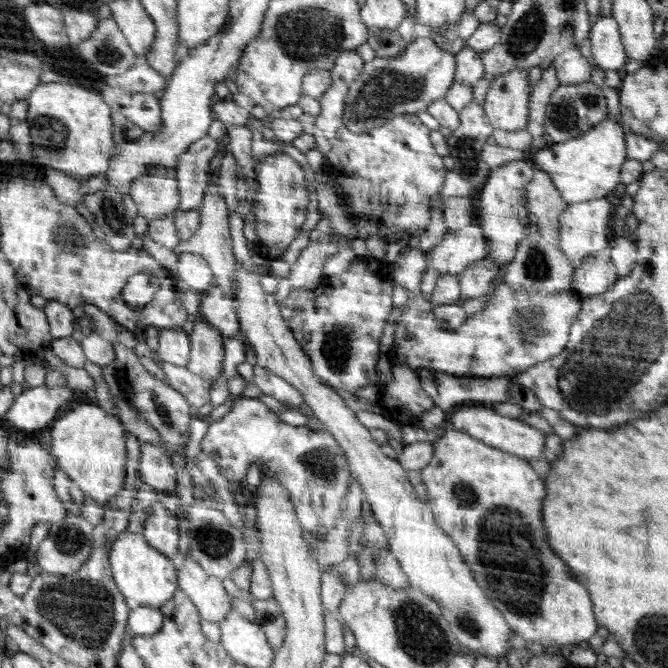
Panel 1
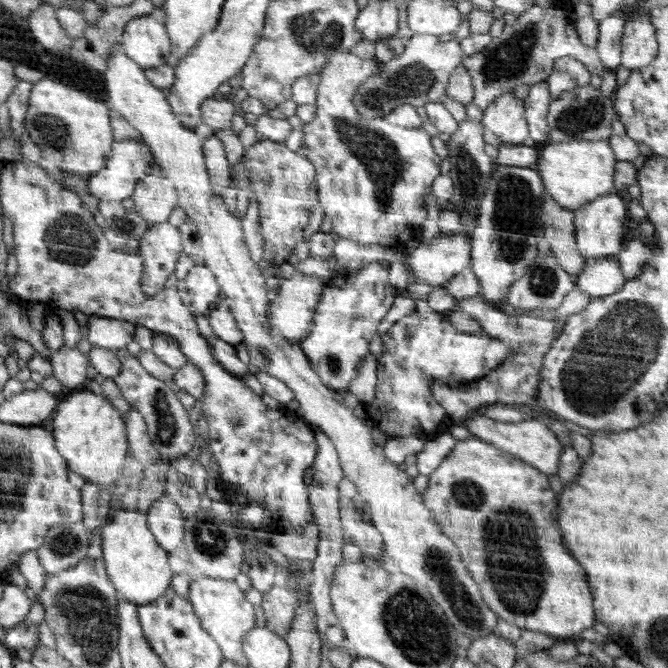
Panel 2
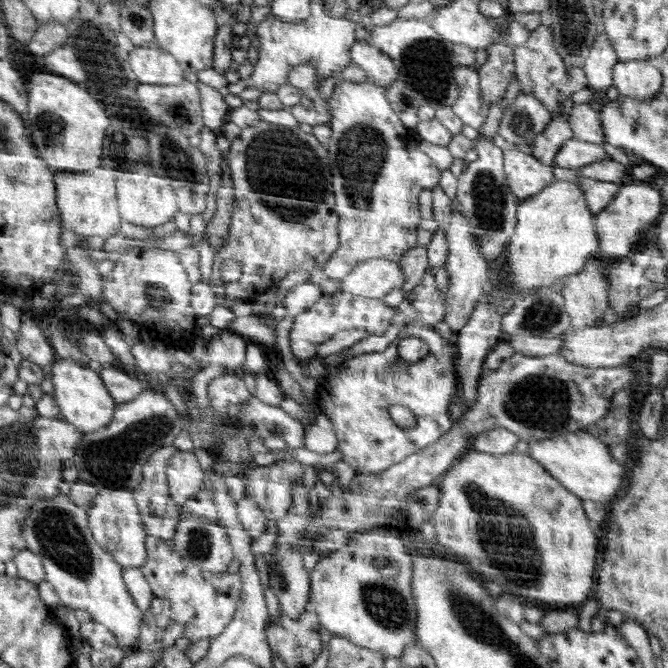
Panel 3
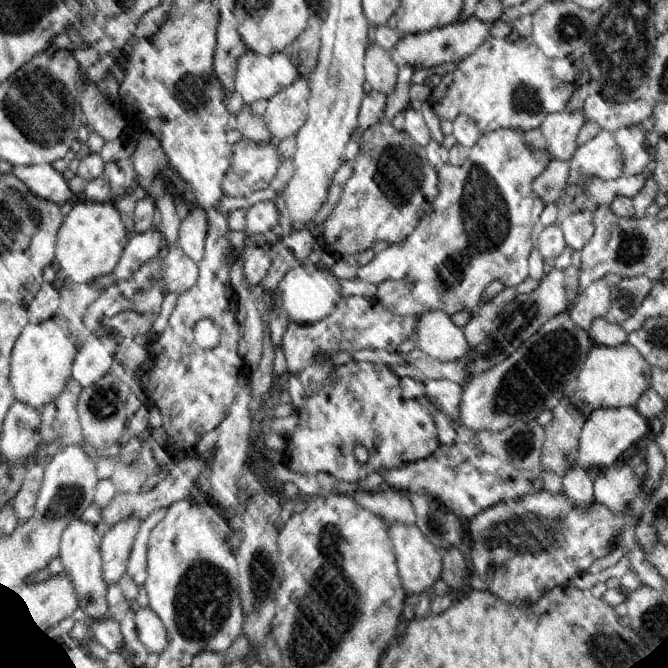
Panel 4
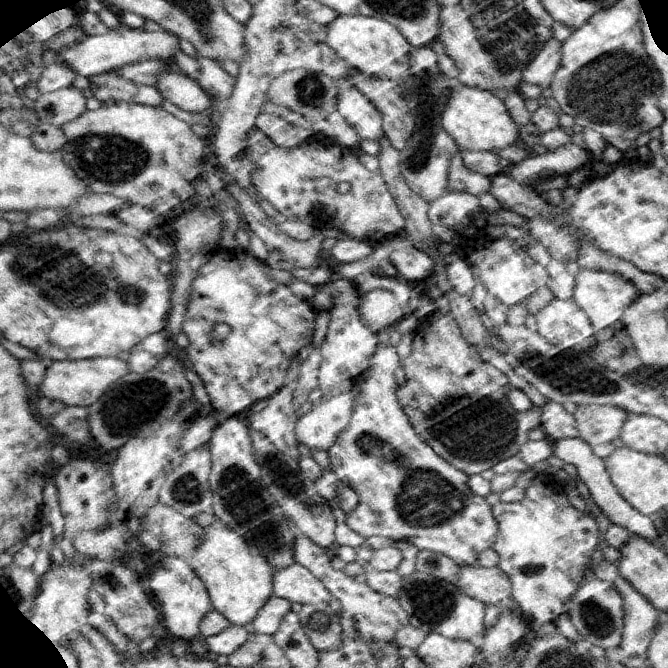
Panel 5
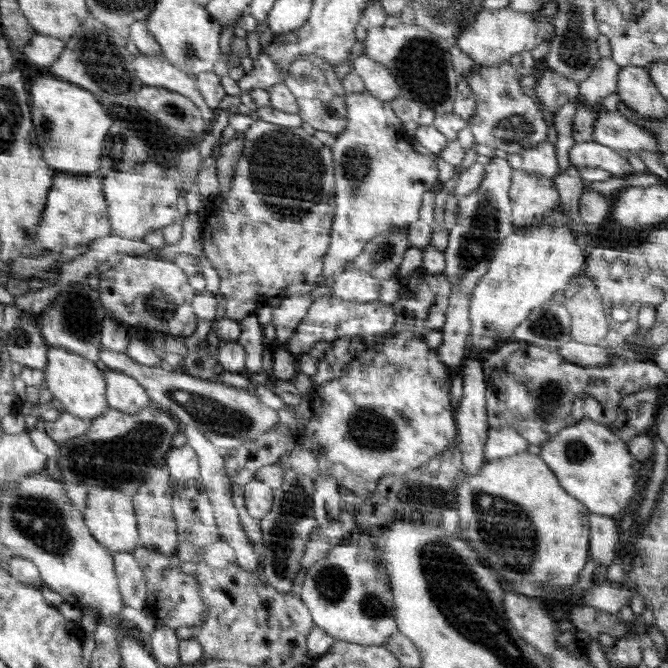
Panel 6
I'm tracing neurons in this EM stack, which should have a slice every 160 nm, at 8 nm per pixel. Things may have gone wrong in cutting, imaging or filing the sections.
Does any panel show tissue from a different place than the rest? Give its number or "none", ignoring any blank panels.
none

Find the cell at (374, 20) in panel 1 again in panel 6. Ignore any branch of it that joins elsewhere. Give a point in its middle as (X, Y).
(379, 81)

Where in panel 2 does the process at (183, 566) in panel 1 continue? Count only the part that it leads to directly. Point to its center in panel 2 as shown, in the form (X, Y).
(227, 615)

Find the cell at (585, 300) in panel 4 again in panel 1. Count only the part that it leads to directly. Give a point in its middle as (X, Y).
(507, 104)

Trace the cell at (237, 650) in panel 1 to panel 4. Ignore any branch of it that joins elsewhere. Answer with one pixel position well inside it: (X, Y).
(80, 554)

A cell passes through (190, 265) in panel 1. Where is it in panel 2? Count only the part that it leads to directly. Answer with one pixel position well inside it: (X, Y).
(201, 283)

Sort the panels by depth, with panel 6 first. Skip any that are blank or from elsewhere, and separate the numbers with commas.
6, 3, 5, 4, 2, 1

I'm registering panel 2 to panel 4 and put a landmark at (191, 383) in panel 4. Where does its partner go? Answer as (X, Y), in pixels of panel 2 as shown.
(258, 464)

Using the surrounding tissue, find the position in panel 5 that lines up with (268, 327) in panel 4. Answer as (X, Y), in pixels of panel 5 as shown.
(352, 271)

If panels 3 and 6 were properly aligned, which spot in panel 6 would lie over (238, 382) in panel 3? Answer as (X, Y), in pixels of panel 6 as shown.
(238, 382)

